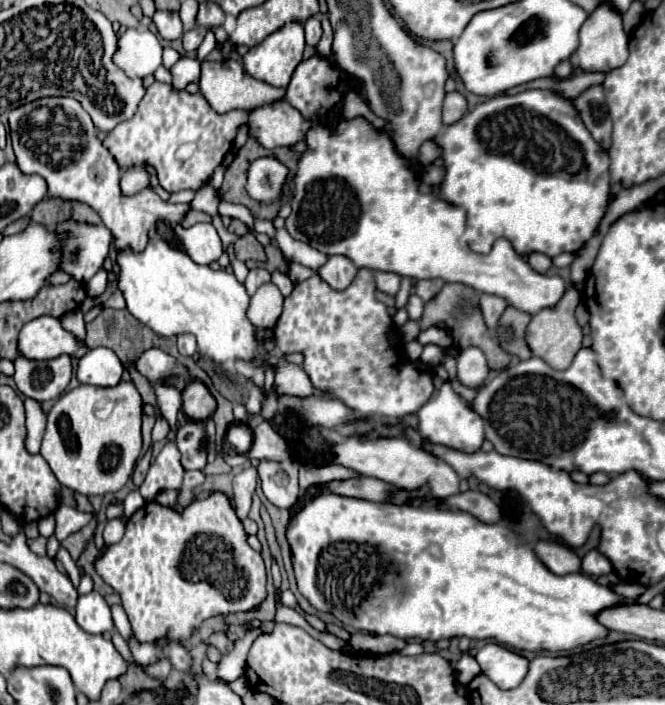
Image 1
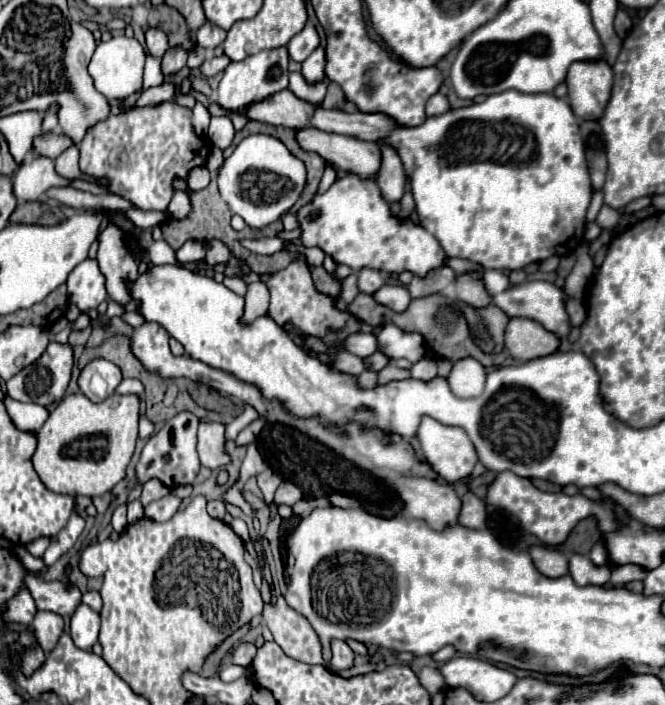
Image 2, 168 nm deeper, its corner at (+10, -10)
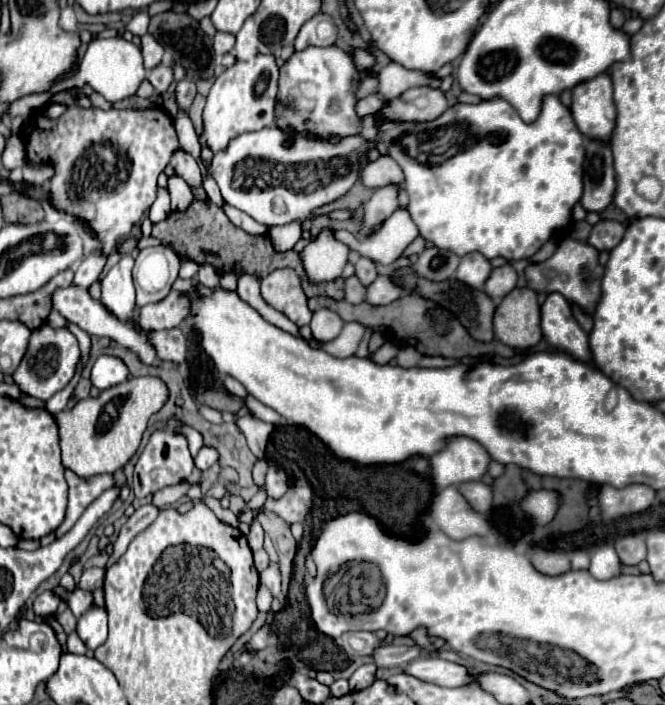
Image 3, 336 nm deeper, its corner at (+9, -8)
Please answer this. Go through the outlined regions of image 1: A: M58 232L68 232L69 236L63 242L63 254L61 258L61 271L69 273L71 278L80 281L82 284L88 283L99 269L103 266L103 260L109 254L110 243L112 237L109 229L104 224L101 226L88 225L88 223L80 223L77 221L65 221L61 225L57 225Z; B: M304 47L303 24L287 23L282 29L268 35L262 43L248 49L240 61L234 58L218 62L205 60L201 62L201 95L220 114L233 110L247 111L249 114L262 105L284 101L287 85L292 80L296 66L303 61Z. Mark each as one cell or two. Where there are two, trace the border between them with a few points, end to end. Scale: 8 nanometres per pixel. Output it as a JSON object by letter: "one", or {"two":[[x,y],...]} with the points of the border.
{"A":"one","B":{"two":[[240,61],[243,70],[247,74],[269,84],[280,85],[285,88]]}}

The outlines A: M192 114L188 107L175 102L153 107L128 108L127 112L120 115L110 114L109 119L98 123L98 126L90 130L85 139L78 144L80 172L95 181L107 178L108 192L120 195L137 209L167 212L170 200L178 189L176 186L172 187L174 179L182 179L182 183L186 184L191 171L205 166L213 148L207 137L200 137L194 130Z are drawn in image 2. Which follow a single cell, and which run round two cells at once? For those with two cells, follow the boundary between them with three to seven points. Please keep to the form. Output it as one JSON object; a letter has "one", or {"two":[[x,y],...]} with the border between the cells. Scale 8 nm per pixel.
{"A":"one"}

